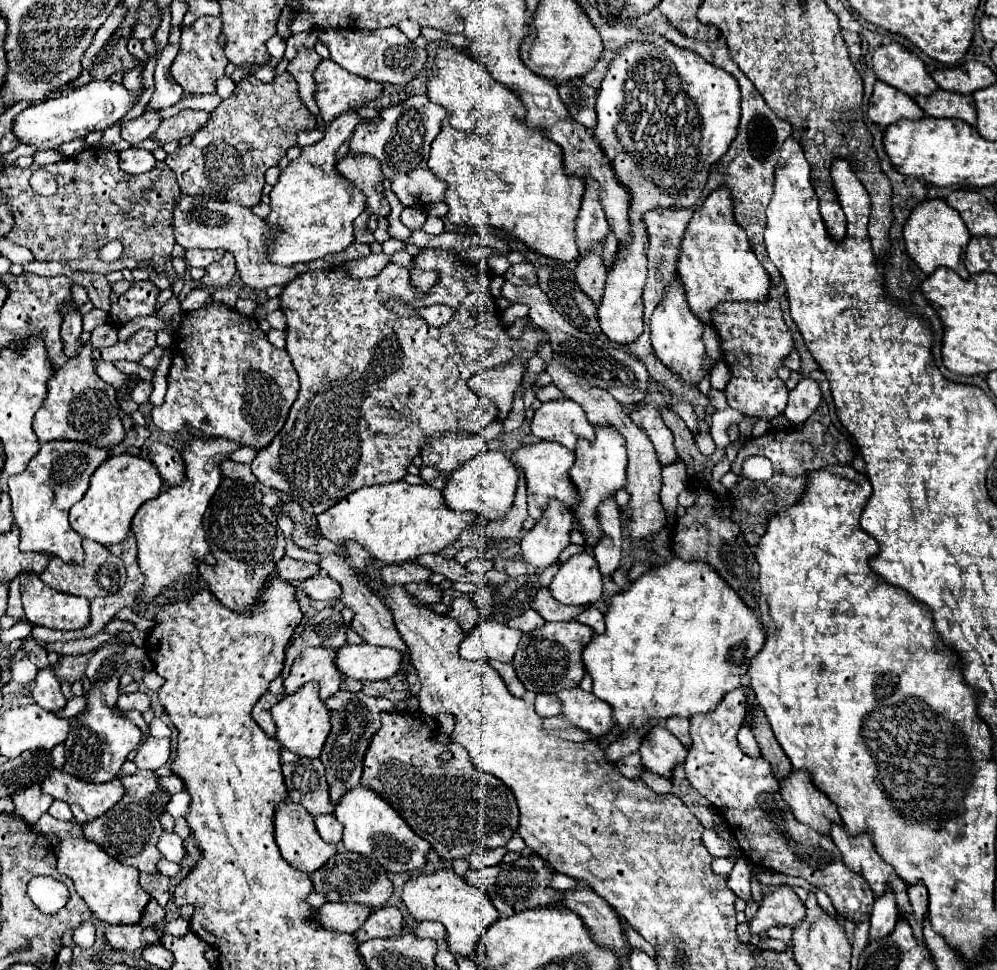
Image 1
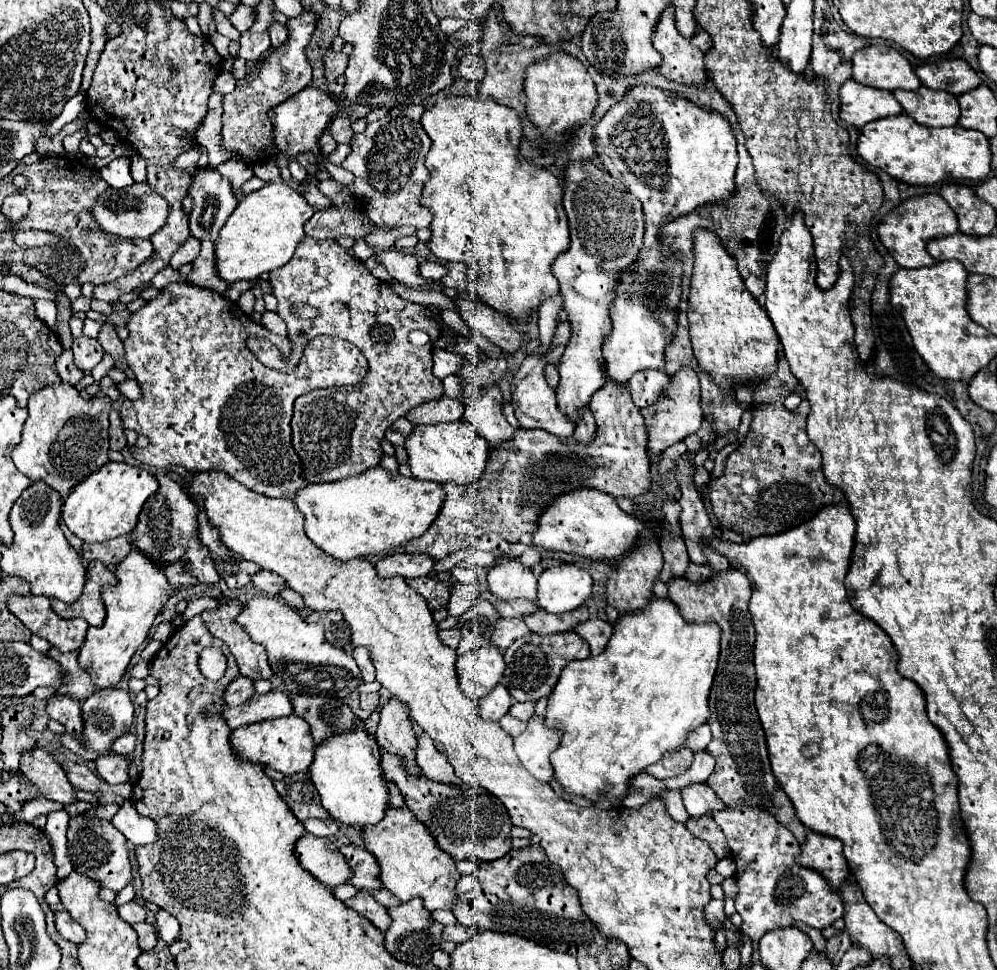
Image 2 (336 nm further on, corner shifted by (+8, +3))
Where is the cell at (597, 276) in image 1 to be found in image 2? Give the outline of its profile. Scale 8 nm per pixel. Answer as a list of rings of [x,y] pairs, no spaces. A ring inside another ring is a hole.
[[[607,379],[605,387],[601,387],[591,397],[589,409],[597,423],[597,433],[595,433],[593,441],[577,443],[573,439],[553,437],[551,433],[545,433],[539,429],[521,429],[519,427],[513,435],[513,441],[505,441],[505,445],[501,445],[501,449],[491,449],[481,481],[473,481],[473,485],[451,485],[451,483],[443,485],[447,497],[443,501],[443,507],[441,507],[437,519],[433,521],[433,525],[427,529],[425,535],[421,535],[413,541],[405,541],[405,545],[401,545],[401,547],[407,553],[427,553],[435,559],[443,559],[459,549],[465,549],[469,543],[473,543],[487,531],[499,533],[509,543],[517,543],[523,533],[537,531],[539,515],[545,511],[547,505],[553,503],[555,497],[573,493],[577,489],[597,489],[597,491],[609,493],[615,499],[617,497],[633,499],[633,497],[643,495],[651,485],[647,435],[645,435],[645,423],[639,413],[639,407],[633,403],[627,385],[617,385]]]

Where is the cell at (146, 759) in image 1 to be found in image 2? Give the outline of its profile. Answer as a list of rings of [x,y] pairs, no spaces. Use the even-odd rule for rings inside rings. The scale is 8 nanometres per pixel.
[[[105,755],[105,757],[95,759],[95,767],[103,781],[117,785],[117,783],[129,781],[129,775],[127,775],[129,763],[127,761],[129,759],[125,755]]]

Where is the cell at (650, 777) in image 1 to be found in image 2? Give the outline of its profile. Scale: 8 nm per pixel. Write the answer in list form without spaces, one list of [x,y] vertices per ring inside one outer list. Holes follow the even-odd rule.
[[[665,791],[665,793],[661,793],[661,797],[665,799],[665,805],[667,805],[669,815],[671,815],[675,821],[679,821],[679,823],[687,823],[689,815],[687,815],[685,805],[683,805],[683,801],[681,801],[681,793],[679,793],[679,791]]]

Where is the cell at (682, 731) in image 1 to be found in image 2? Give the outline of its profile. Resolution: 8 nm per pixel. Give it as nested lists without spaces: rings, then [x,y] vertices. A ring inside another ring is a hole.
[[[683,747],[677,753],[667,753],[657,765],[647,767],[645,771],[657,779],[669,779],[685,773],[691,767],[691,763],[693,763],[693,751]]]

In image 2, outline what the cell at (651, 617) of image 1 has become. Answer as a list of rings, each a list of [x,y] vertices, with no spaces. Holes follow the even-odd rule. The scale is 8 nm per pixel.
[[[651,599],[649,607],[627,613],[613,625],[613,637],[601,655],[571,661],[561,671],[545,713],[545,725],[561,731],[561,743],[551,753],[551,765],[563,791],[589,801],[623,799],[635,775],[661,761],[665,753],[685,747],[685,737],[709,719],[707,699],[717,669],[719,639],[721,629],[717,625],[687,625],[669,599]]]

